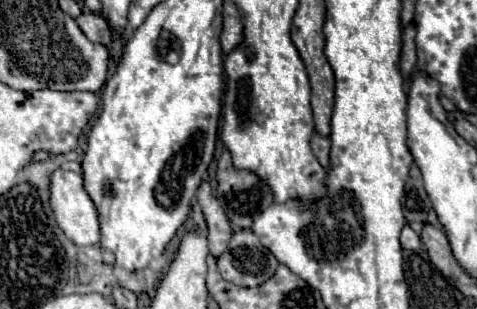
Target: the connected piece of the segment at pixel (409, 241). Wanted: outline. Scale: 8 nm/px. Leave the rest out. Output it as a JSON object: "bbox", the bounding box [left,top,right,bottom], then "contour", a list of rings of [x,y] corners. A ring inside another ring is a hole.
{"bbox":[401,226,423,250],"contour":[[[405,226],[405,228],[401,230],[401,246],[403,246],[405,250],[419,250],[423,244],[421,244],[421,238],[419,238],[409,226]]]}

